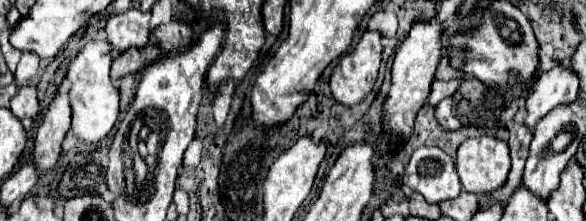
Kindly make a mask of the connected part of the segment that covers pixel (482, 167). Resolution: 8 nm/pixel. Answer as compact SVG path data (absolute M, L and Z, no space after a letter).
M494 136L468 138L458 146L456 172L466 192L488 194L504 186L510 170L510 150Z

